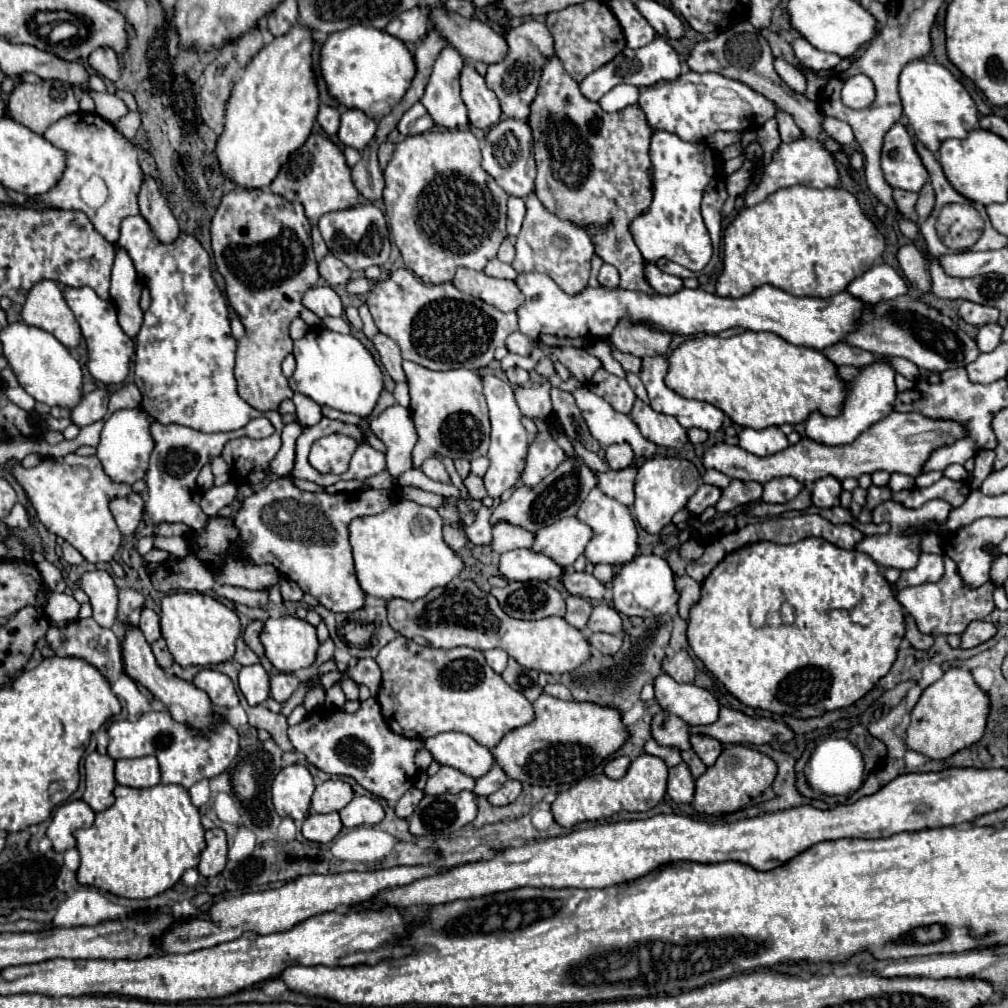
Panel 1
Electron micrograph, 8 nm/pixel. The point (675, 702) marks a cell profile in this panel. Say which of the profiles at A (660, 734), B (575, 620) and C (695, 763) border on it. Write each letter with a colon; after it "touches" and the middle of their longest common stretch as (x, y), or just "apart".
A: touches (676, 715)
B: apart
C: apart

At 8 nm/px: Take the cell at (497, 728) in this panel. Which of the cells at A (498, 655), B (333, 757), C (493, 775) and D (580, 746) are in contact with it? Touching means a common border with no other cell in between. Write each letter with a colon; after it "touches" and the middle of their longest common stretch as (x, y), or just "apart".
A: touches (489, 665)
B: touches (389, 726)
C: apart
D: touches (516, 727)

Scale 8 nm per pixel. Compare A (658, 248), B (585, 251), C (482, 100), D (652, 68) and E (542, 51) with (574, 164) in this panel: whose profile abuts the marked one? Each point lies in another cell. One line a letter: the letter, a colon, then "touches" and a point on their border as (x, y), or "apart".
A: touches (647, 206)
B: touches (566, 219)
C: apart
D: touches (584, 95)
E: touches (537, 86)

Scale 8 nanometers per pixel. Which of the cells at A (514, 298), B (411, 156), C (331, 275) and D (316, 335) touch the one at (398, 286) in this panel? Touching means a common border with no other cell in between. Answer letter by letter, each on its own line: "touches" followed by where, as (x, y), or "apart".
A: touches (480, 299)
B: touches (421, 278)
C: apart
D: apart

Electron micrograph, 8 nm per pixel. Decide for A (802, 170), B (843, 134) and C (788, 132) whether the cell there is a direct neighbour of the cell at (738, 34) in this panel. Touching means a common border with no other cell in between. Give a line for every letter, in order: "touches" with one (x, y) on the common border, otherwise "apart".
A: touches (821, 145)
B: touches (829, 135)
C: touches (793, 120)

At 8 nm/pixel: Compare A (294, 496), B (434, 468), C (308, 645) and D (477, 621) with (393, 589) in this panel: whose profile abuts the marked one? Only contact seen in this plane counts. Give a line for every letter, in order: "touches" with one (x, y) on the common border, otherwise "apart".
A: touches (351, 546)
B: apart
C: apart
D: touches (424, 595)

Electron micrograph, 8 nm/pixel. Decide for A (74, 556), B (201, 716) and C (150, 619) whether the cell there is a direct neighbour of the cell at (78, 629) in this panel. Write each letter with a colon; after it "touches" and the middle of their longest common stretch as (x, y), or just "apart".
A: apart
B: touches (122, 657)
C: apart

